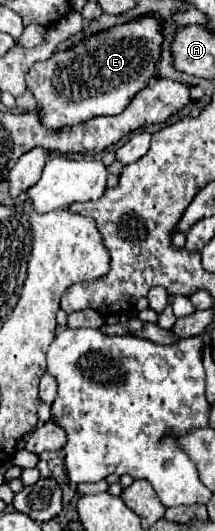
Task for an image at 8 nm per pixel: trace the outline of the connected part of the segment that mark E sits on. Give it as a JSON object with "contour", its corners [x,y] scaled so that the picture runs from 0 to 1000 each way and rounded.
{"contour":[[[674,32],[451,62],[321,96],[256,100],[256,107],[219,115],[172,115],[116,141],[116,153],[126,168],[172,186],[200,235],[260,245],[367,235],[451,217],[563,213],[609,183],[712,149],[749,77],[758,70],[730,36]]]}

